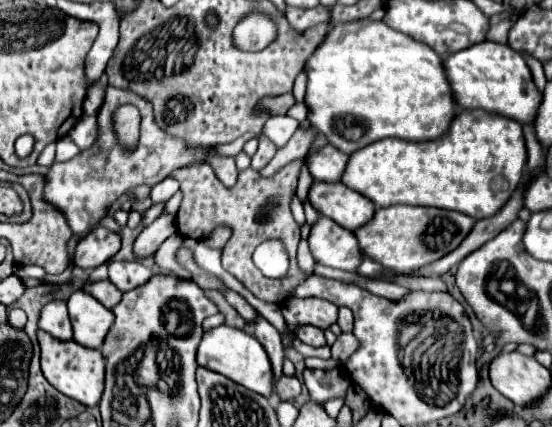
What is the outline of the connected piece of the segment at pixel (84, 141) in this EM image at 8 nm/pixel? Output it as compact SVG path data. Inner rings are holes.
M82 115L82 119L74 125L74 129L68 135L80 149L90 149L98 137L98 119Z

